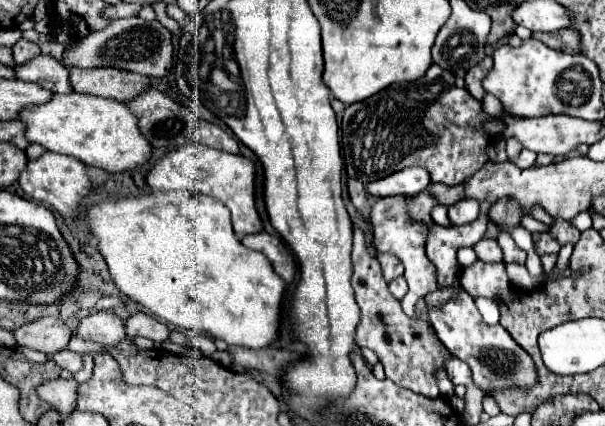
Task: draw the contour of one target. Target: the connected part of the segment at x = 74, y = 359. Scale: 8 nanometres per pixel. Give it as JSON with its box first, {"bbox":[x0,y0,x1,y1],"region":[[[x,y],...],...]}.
{"bbox":[52,349,82,373],"region":[[[64,349],[64,351],[56,353],[56,355],[52,355],[52,359],[54,359],[62,369],[70,369],[72,373],[76,373],[76,371],[82,369],[82,357],[80,357],[78,353],[68,351],[68,349]]]}

